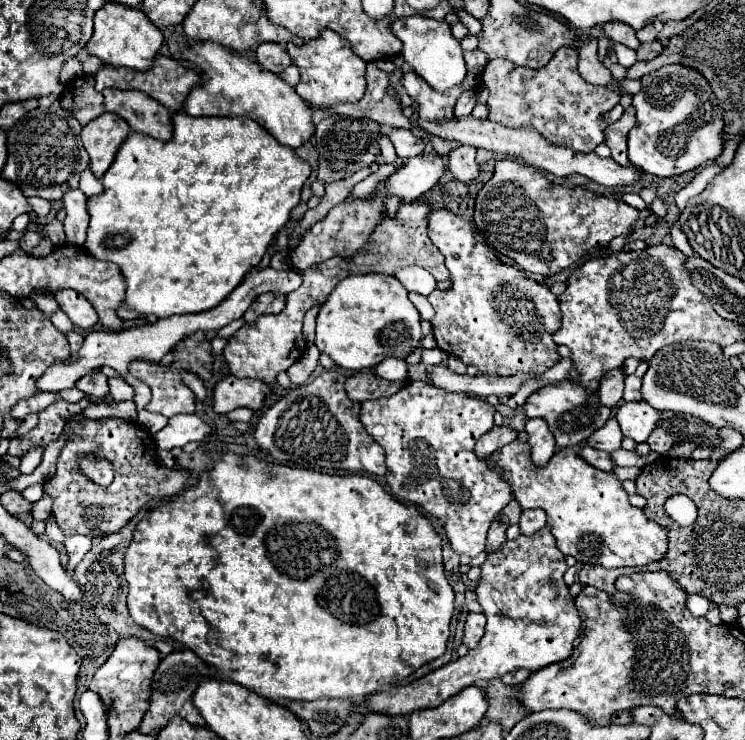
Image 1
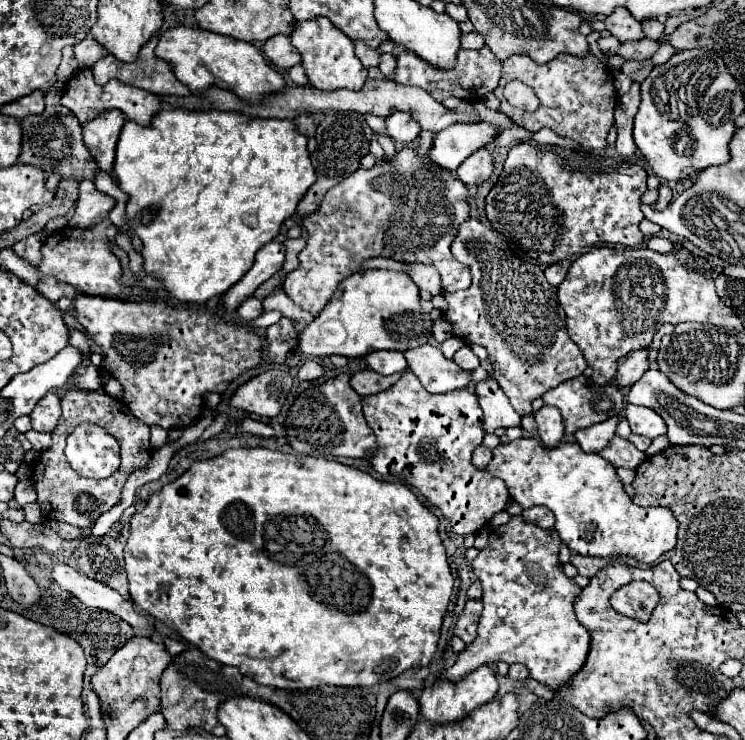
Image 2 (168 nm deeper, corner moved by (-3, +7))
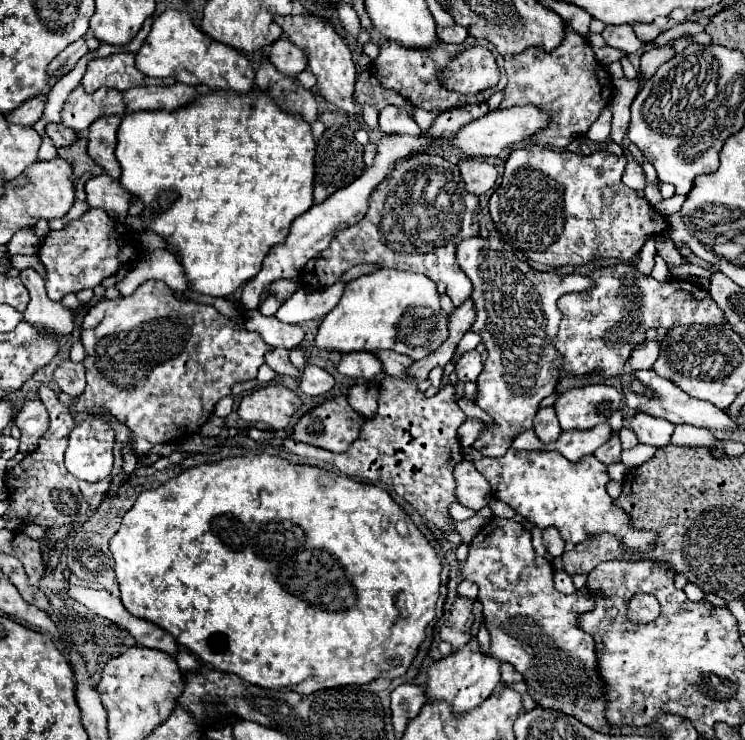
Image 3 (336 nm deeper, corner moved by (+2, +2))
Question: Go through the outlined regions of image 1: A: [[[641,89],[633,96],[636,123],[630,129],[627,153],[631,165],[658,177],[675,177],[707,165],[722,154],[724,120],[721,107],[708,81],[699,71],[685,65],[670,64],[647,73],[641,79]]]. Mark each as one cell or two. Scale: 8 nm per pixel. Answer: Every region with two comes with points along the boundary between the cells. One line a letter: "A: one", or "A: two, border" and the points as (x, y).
A: one

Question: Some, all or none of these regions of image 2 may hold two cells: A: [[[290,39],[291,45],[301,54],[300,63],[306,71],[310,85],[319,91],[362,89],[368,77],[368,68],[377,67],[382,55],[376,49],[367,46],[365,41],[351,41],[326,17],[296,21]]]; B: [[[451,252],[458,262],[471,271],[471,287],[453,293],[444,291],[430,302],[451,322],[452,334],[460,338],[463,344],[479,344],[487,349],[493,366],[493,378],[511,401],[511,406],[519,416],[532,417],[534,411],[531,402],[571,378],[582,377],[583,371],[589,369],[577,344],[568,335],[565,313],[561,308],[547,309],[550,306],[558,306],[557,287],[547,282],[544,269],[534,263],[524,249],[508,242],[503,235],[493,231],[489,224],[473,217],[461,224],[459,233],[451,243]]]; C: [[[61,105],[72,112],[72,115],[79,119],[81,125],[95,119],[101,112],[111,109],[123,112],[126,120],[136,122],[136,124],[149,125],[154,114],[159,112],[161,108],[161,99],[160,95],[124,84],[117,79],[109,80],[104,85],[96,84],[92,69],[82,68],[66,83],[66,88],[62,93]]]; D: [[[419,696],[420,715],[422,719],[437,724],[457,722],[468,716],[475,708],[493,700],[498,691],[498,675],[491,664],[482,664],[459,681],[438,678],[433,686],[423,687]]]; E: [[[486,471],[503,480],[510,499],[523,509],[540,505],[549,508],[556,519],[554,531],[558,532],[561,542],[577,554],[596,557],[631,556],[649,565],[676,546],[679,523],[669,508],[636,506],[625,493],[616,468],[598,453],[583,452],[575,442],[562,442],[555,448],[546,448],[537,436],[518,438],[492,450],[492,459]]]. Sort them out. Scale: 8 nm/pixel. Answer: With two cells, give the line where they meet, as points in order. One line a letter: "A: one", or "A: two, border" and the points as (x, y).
A: two, border (353, 41), (352, 44), (356, 56), (367, 68)
B: one
C: one
D: one
E: one

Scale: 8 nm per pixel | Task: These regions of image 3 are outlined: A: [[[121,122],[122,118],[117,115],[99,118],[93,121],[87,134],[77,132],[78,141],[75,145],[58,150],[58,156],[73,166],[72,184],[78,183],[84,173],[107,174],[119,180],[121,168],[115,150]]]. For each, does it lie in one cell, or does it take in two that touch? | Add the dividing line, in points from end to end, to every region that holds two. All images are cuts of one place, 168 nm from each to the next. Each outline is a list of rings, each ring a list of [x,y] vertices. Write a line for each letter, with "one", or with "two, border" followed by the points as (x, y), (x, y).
A: two, border (85, 134), (87, 154), (105, 173)

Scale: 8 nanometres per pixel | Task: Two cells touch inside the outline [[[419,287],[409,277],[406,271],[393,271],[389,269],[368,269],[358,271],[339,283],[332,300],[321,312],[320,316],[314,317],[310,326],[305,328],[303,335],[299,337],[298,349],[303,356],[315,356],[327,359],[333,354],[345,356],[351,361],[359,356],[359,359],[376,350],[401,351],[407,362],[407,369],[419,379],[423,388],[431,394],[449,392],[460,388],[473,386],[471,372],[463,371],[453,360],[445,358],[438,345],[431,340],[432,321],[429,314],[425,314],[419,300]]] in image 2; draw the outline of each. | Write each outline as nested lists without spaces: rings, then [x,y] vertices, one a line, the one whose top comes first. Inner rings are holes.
[[[368,269],[358,271],[339,283],[332,300],[321,312],[314,317],[310,326],[305,328],[303,335],[299,337],[298,349],[303,356],[315,356],[327,359],[333,354],[345,356],[351,361],[359,356],[359,359],[376,350],[401,351],[417,348],[428,343],[432,337],[432,321],[429,314],[425,314],[419,300],[419,287],[409,277],[406,271],[393,271],[389,269]]]
[[[433,340],[417,348],[404,350],[407,369],[431,394],[473,386],[471,372],[463,371],[453,360],[445,358]]]

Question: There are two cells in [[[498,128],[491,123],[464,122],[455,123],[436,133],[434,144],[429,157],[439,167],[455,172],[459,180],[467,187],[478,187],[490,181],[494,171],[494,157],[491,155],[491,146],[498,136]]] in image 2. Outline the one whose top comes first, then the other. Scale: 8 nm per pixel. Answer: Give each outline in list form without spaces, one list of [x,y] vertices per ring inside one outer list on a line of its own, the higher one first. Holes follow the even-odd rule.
[[[455,123],[436,133],[429,157],[439,167],[455,172],[461,163],[481,148],[491,148],[498,136],[491,123]]]
[[[485,147],[471,154],[464,160],[455,171],[457,177],[467,187],[478,187],[490,181],[494,171],[494,157],[491,155],[491,148]]]

